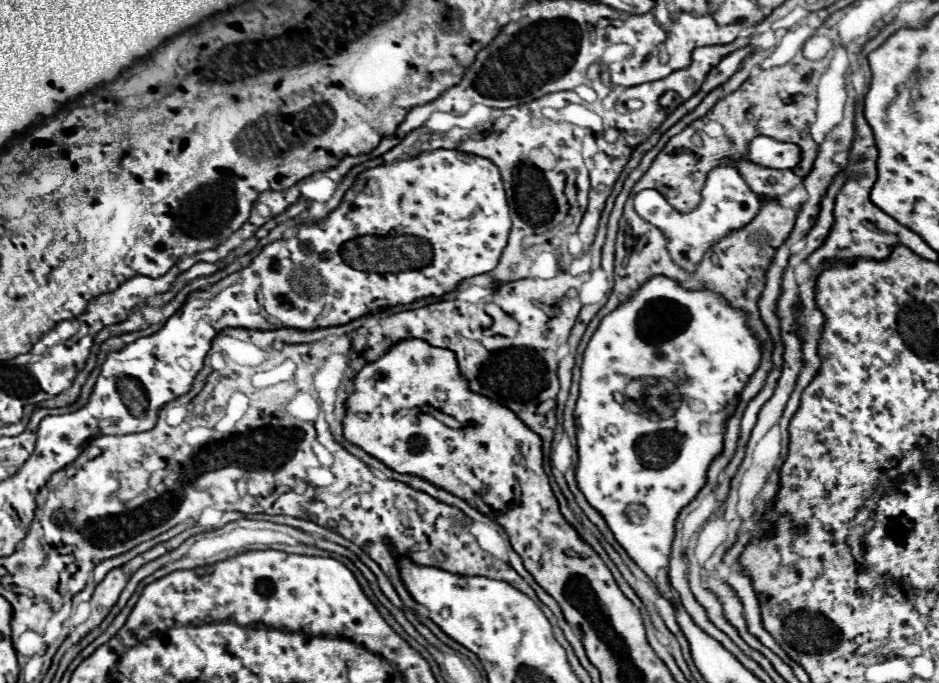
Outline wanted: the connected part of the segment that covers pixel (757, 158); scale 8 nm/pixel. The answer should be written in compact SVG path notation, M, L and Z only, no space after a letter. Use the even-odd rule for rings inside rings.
M756 136L750 144L750 160L764 166L794 168L800 162L800 148L796 144L786 144L772 140L768 136Z

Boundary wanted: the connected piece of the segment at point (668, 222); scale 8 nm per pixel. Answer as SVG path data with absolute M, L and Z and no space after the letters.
M718 166L714 168L708 178L706 178L706 188L702 190L702 202L698 204L698 208L688 214L680 214L678 210L674 210L666 198L654 190L654 188L646 188L640 190L634 196L634 208L636 212L648 220L650 224L658 226L666 238L668 238L668 252L672 256L672 260L686 268L686 266L696 266L700 264L704 252L716 244L720 238L724 238L731 230L740 229L748 222L754 220L754 216L760 212L762 206L762 196L754 194L748 184L744 182L744 178L740 176L740 172L732 166Z

